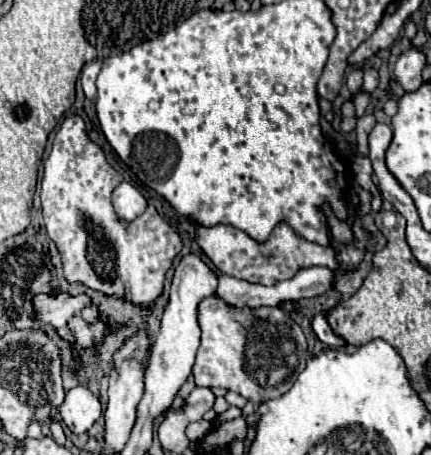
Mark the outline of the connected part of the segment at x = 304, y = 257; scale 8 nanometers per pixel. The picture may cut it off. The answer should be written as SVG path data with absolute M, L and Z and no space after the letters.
M225 224L213 226L213 228L197 226L195 230L197 230L197 244L207 254L207 258L223 274L233 276L233 278L241 278L241 280L247 280L247 282L277 284L281 280L291 278L299 268L307 268L307 266L329 266L333 270L337 268L333 246L319 246L319 244L313 244L313 242L305 242L303 238L293 234L293 230L285 224L279 224L273 230L273 234L269 236L269 240L263 242L263 244L253 242L241 230L235 230L233 226L225 226Z

